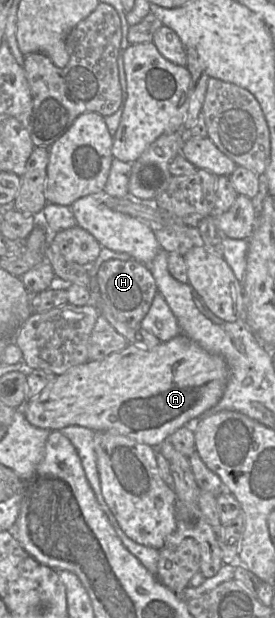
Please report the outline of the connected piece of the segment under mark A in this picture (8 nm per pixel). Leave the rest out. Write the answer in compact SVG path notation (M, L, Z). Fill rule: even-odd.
M180 333L171 340L160 342L159 345L150 349L141 349L129 344L123 350L112 353L102 360L88 361L84 364L72 367L64 374L57 375L56 378L48 384L38 396L29 398L25 405L21 408L21 411L31 425L37 428L49 430L50 432L60 431L68 426L81 426L91 429L94 432L115 432L138 443L158 448L162 443L168 440L175 431L186 427L187 425L192 425L193 427L196 421L210 411L221 399L228 378L229 368L224 358L207 352L200 345L191 340L191 338L187 335Z

